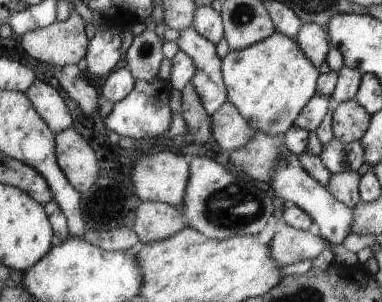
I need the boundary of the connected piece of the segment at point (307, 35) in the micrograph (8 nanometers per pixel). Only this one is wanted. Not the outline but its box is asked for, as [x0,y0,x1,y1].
[295,24,330,67]

